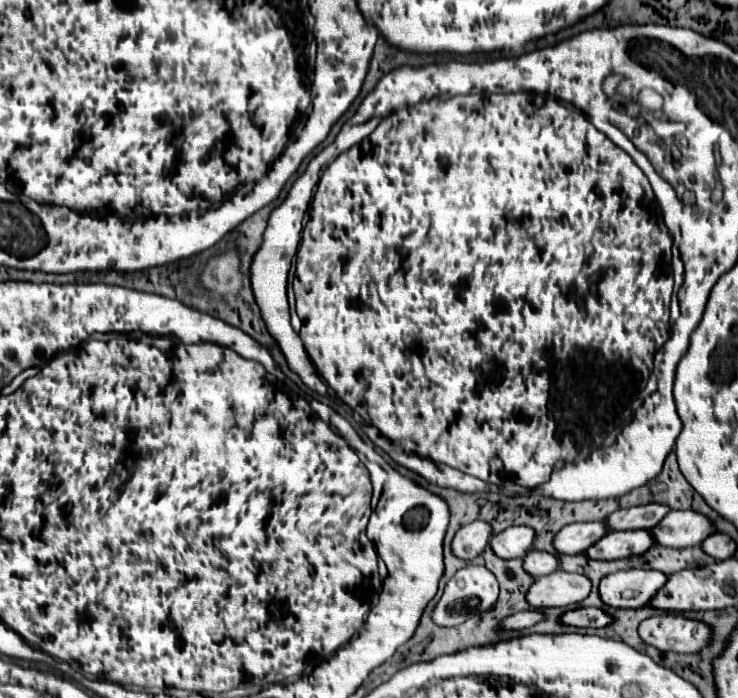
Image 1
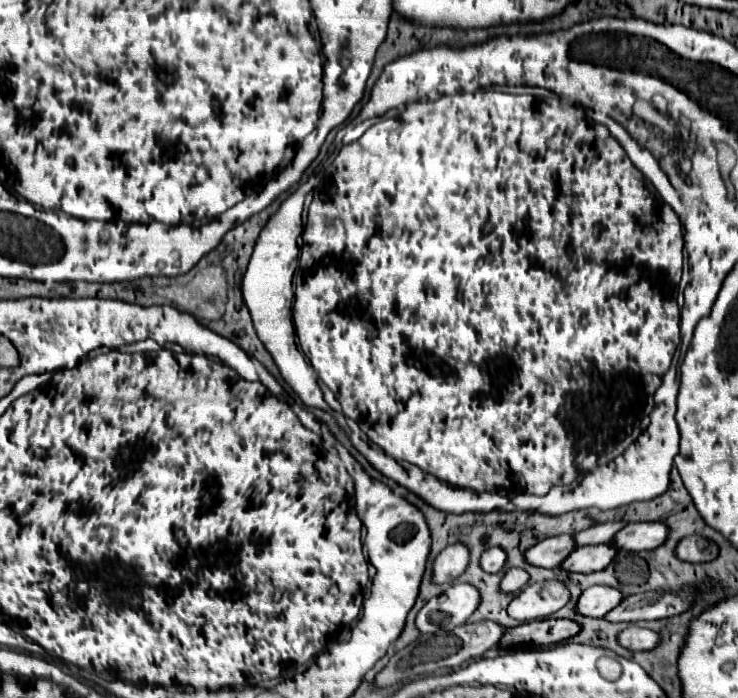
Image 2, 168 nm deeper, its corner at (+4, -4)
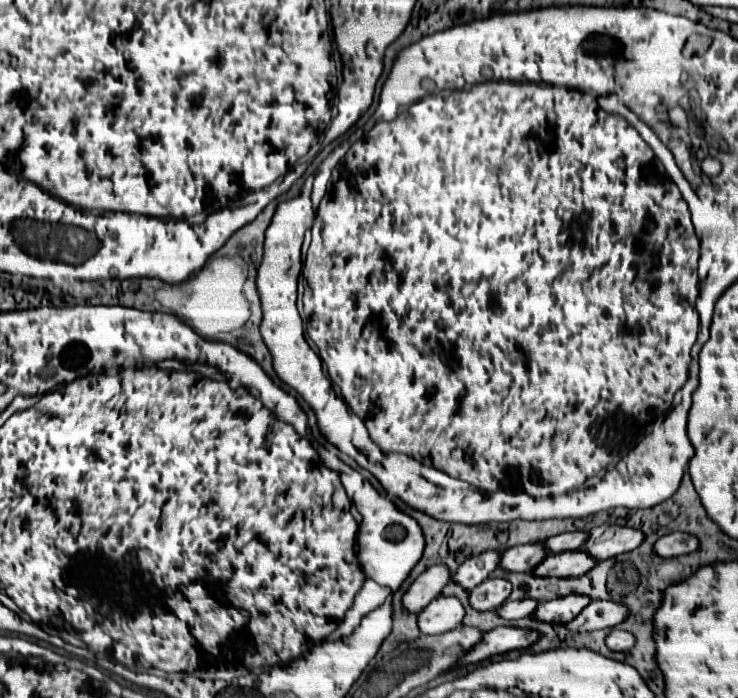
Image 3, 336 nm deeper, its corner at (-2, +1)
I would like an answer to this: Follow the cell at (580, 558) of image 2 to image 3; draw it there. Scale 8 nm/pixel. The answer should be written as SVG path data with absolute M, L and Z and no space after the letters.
M563 551L563 555L547 555L531 573L535 577L581 577L593 565L593 559L581 551Z

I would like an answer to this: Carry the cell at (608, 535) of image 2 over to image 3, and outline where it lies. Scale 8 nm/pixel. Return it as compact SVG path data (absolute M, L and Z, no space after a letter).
M571 531L571 533L561 533L543 543L547 553L563 553L563 551L577 551L579 543L587 539L587 533L583 531Z

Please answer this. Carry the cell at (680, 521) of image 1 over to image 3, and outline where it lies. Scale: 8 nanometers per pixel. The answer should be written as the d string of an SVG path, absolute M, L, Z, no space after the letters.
M599 525L589 531L587 541L581 551L585 551L595 561L605 561L621 553L629 553L639 547L643 533L625 525Z

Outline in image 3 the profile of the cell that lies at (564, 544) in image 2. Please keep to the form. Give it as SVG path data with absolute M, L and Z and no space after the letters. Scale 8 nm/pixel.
M537 543L507 547L499 557L499 569L515 573L531 571L531 567L535 567L535 563L541 563L543 557L547 555L543 555L543 547L539 547Z

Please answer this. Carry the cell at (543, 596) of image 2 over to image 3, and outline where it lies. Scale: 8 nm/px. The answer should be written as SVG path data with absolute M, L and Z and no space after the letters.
M523 599L523 601L505 601L499 609L497 609L497 615L501 619L521 619L521 617L527 617L531 615L531 611L535 611L537 603L531 601L531 599Z

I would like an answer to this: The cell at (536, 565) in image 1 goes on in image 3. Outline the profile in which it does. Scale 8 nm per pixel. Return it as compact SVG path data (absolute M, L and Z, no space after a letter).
M487 579L469 593L469 605L475 611L493 611L507 601L511 583L505 579Z

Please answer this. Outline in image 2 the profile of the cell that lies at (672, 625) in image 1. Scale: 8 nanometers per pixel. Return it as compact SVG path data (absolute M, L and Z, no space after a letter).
M629 626L619 634L619 644L623 644L629 650L653 650L661 644L661 634L649 630L649 628L639 628L639 626Z

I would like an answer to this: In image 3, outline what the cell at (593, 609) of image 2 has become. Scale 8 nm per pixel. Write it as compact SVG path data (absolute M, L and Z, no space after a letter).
M567 595L567 597L555 599L555 601L539 603L539 607L531 613L531 617L535 621L543 621L543 623L567 623L575 615L579 615L579 611L587 603L591 603L591 599L587 599L585 595Z

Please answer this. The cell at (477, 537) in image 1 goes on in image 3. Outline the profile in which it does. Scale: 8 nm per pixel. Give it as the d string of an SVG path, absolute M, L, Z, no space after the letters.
M439 565L429 567L423 575L419 575L411 587L405 591L401 603L407 613L421 613L449 583L449 569L443 569Z

